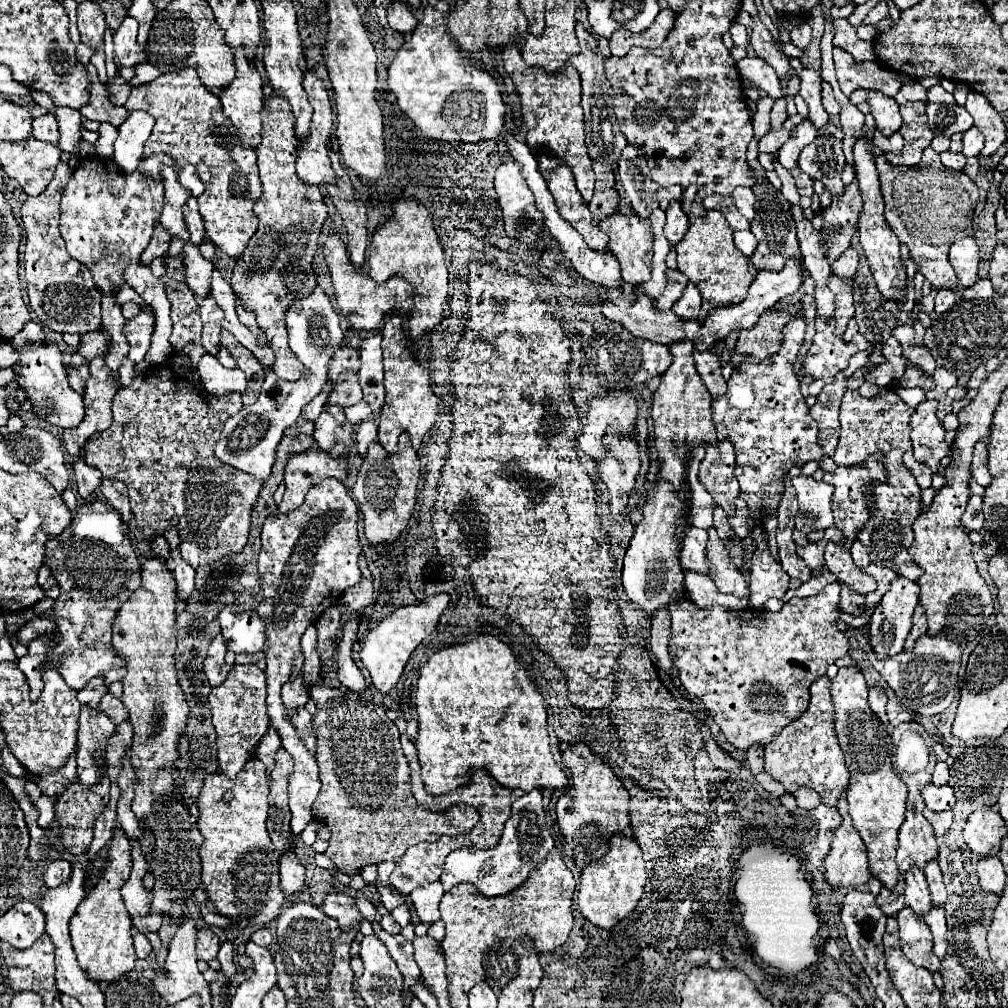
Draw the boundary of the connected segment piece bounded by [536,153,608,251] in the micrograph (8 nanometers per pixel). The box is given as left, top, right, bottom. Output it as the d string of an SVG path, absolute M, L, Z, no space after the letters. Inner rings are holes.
M536 153L536 161L562 219L568 221L592 249L606 251L608 235L592 225L592 213L588 211L588 203L584 203L582 195L576 191L572 169L548 153Z

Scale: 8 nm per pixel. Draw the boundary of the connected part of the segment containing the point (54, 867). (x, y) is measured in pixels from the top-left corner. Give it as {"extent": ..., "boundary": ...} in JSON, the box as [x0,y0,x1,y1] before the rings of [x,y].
{"extent":[46,859,72,887],"boundary":[[[52,859],[48,861],[48,867],[46,867],[46,885],[48,887],[60,887],[62,883],[66,883],[70,879],[70,873],[72,873],[72,865],[70,861],[66,859]]]}

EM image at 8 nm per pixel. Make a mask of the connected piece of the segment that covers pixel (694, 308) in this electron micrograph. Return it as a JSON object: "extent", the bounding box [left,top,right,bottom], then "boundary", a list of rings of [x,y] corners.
{"extent":[672,281,702,319],"boundary":[[[688,281],[688,287],[684,289],[684,295],[680,295],[680,299],[674,303],[672,311],[676,315],[680,315],[682,319],[692,319],[692,317],[698,317],[700,305],[702,305],[700,291],[692,281]]]}

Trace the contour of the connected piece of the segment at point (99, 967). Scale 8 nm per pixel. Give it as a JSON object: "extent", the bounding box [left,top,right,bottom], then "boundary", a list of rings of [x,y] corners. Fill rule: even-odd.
{"extent":[70,829,134,983],"boundary":[[[114,829],[112,839],[108,843],[108,855],[106,855],[106,867],[102,871],[102,877],[98,885],[88,891],[88,895],[78,905],[74,917],[70,919],[70,935],[72,945],[78,955],[80,967],[98,983],[112,983],[118,977],[126,975],[130,969],[134,969],[134,945],[132,945],[132,917],[128,915],[124,907],[124,899],[120,895],[120,889],[130,877],[132,871],[132,857],[130,857],[132,843],[124,835],[124,831]]]}

